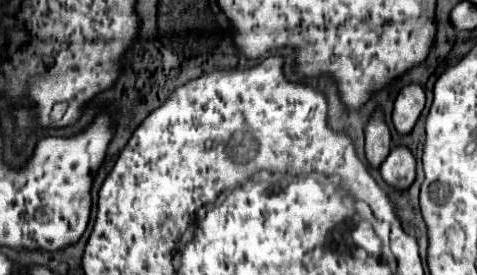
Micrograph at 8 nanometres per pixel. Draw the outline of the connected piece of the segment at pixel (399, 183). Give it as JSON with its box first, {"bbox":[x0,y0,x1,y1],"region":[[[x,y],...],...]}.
{"bbox":[380,144,416,190],"region":[[[404,144],[392,146],[390,154],[380,166],[380,174],[390,186],[406,190],[414,182],[414,176],[416,176],[416,160],[410,148],[406,148]]]}

